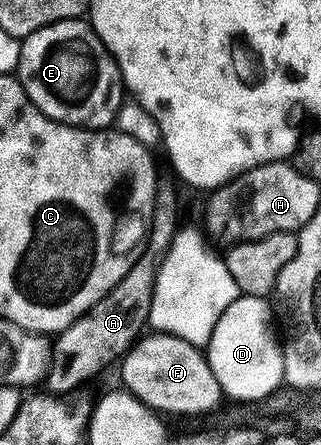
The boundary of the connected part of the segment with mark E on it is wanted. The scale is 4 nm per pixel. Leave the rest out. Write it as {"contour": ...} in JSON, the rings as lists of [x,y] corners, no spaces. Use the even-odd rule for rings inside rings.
{"contour":[[[83,18],[58,21],[27,35],[20,43],[18,78],[30,101],[42,114],[68,127],[87,127],[89,131],[111,128],[116,122],[121,103],[126,99],[126,88],[120,78],[120,66],[97,37],[91,22]]]}

